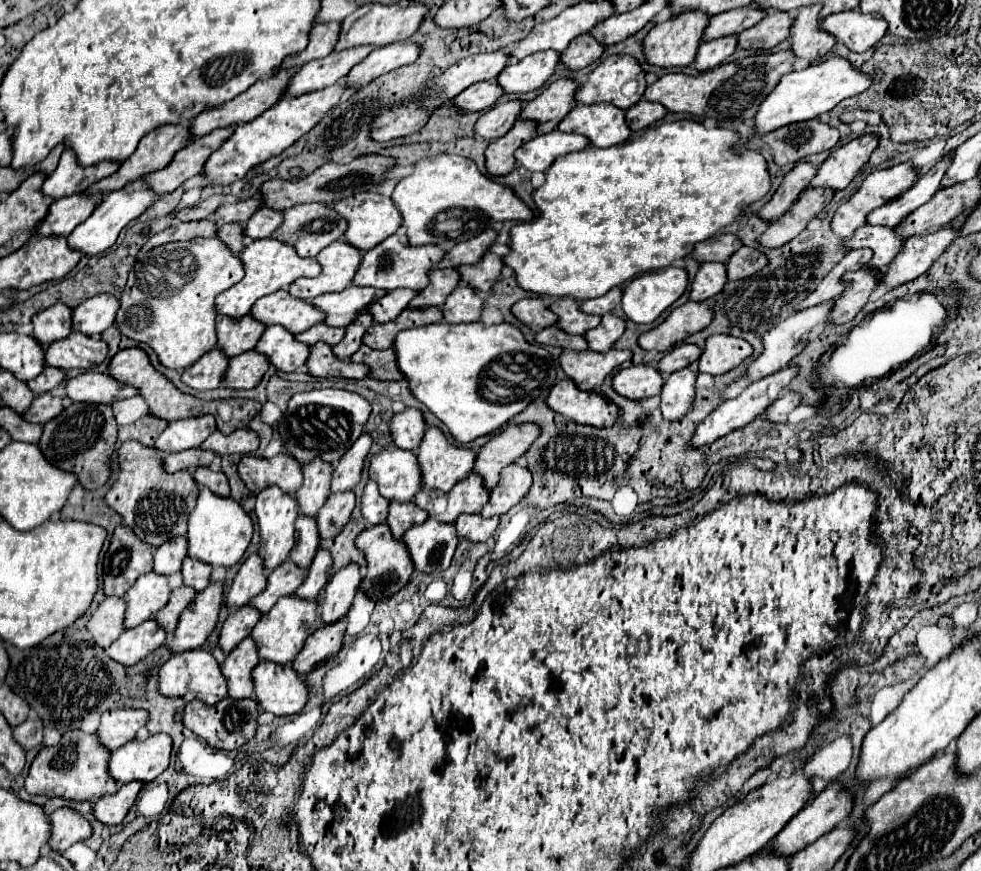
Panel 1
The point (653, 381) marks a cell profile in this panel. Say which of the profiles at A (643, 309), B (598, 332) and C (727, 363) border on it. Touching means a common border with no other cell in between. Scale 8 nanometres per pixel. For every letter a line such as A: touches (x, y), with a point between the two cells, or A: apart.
A: apart
B: apart
C: apart

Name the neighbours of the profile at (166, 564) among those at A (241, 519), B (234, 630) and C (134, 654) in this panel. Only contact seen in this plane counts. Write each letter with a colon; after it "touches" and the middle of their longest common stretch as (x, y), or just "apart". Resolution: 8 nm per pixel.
A: touches (186, 545)
B: apart
C: apart

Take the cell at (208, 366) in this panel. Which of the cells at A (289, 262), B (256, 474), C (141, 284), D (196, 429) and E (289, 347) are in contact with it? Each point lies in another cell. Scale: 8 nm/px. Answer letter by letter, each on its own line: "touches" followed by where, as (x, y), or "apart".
A: apart
B: apart
C: touches (197, 359)
D: apart
E: apart

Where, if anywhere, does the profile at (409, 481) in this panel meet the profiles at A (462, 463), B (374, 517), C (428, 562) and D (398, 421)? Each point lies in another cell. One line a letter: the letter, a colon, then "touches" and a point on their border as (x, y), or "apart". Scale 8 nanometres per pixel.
A: touches (418, 469)
B: touches (378, 490)
C: apart
D: touches (403, 449)

